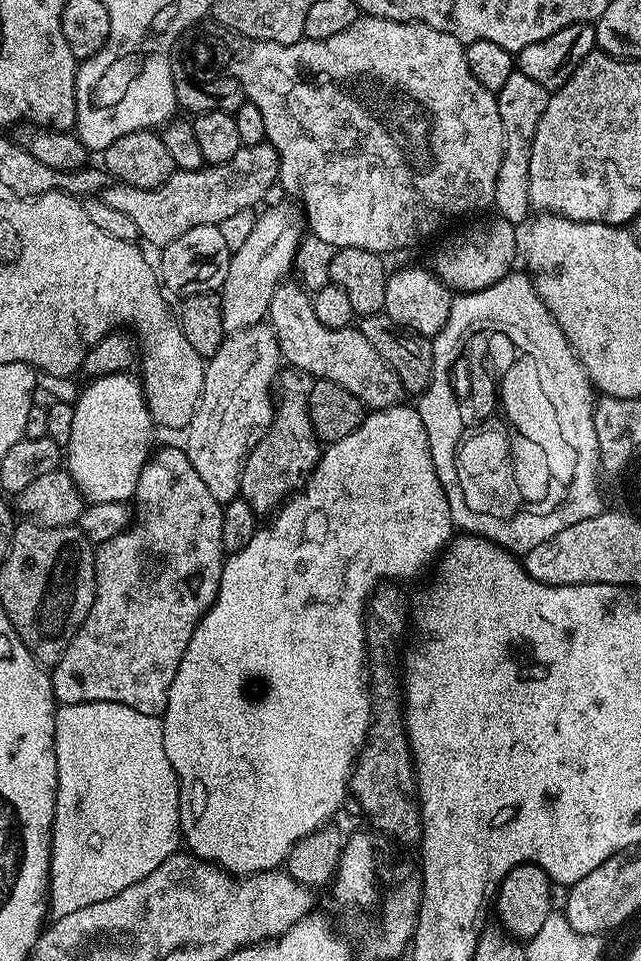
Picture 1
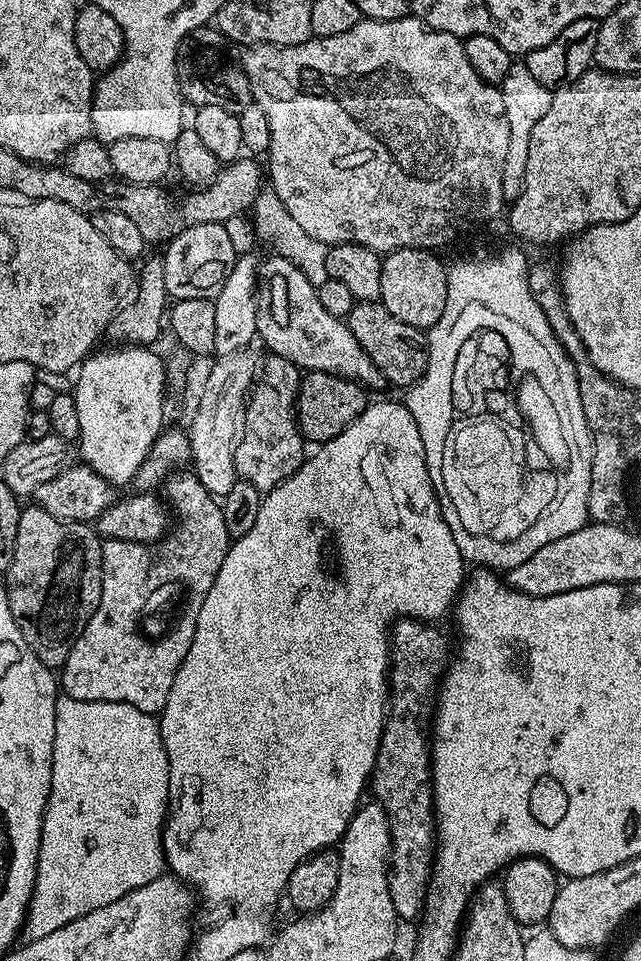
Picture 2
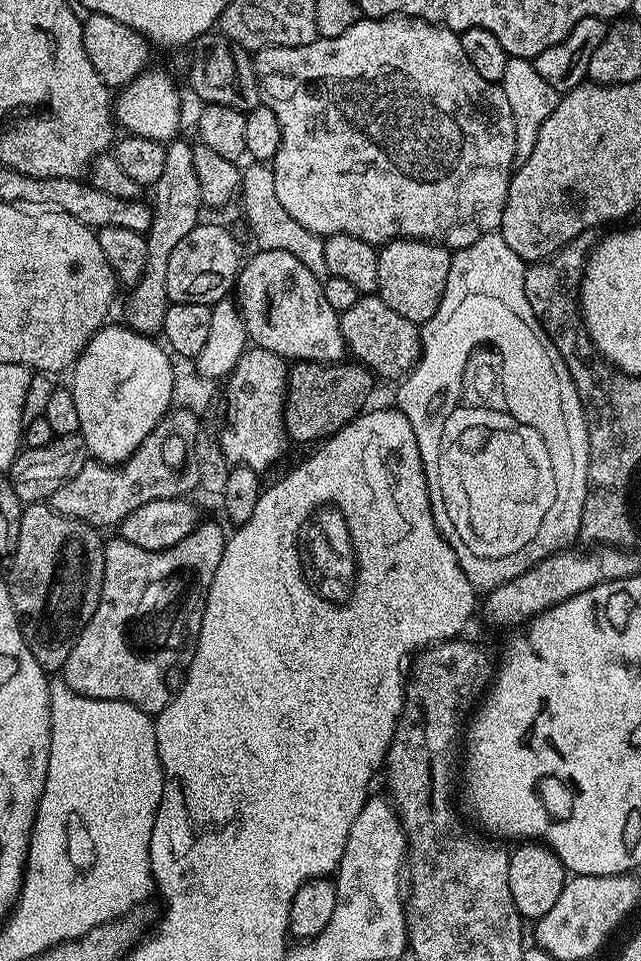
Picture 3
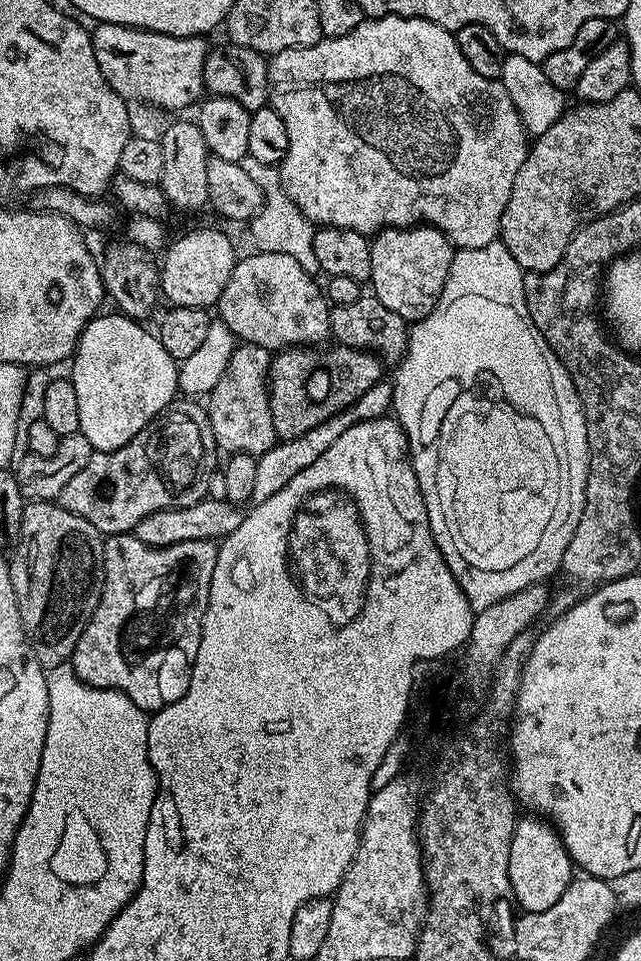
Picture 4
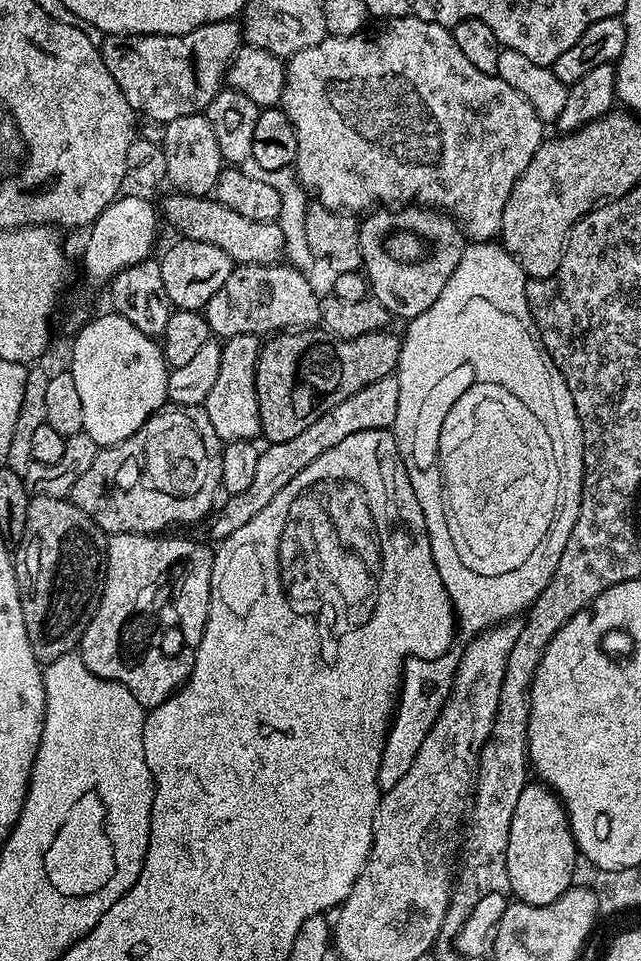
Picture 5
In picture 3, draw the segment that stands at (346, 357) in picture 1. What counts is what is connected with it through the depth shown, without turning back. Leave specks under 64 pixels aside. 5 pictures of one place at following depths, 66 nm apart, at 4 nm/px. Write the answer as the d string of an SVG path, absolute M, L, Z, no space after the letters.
M284 249L254 252L249 260L247 257L243 261L234 285L234 300L244 320L249 341L255 347L274 350L274 354L283 356L289 362L313 360L319 364L334 364L343 361L346 345L340 329L340 313L336 312L326 299L322 280Z

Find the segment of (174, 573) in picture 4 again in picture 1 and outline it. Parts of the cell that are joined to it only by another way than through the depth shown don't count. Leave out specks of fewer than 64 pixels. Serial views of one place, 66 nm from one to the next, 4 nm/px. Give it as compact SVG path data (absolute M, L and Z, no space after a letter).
M183 447L158 448L144 462L144 469L138 478L134 497L134 522L129 524L128 529L122 534L110 538L110 542L96 548L94 606L90 606L90 614L86 614L86 622L82 622L78 634L74 634L70 646L66 646L66 654L62 654L62 658L50 672L52 695L61 705L89 704L95 700L98 702L118 702L122 706L130 706L130 710L138 710L138 714L163 717L170 694L170 682L174 682L174 674L178 674L178 662L182 662L182 654L186 654L186 646L190 646L190 638L194 634L198 622L207 614L208 608L216 600L220 575L226 559L226 553L222 546L222 506L214 498L214 494L210 494L210 490L206 490L206 482L202 482L202 478L198 478L198 470L194 470L188 453Z

